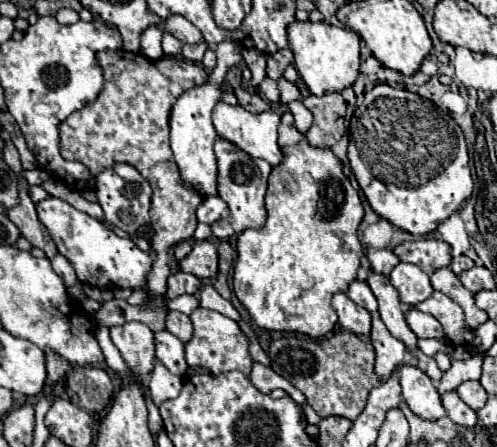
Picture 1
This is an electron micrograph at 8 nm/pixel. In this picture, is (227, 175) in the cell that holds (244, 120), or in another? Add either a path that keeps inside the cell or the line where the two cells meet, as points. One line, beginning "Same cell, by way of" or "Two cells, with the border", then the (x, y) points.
Two cells, with the border (217, 136), (230, 141), (230, 143), (239, 147), (254, 159), (264, 159), (273, 168)

